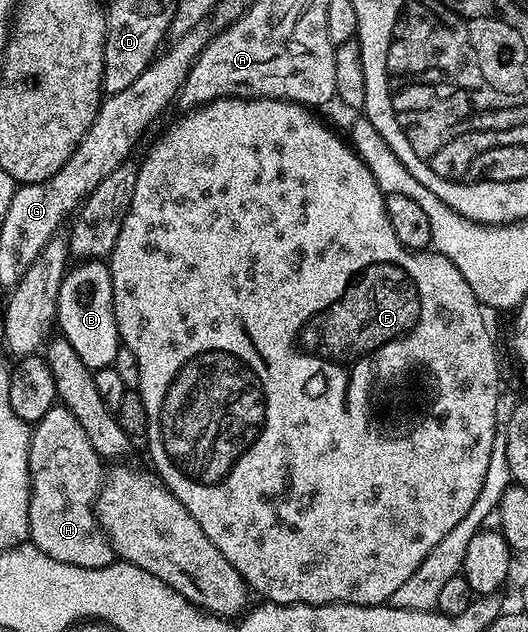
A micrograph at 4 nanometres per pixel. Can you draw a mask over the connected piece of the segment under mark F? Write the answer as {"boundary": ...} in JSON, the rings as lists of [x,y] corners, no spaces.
{"boundary":[[[216,99],[189,110],[185,119],[180,119],[168,131],[168,136],[160,140],[137,166],[137,185],[134,188],[133,201],[130,203],[126,221],[122,221],[122,233],[114,241],[110,256],[112,268],[112,292],[114,293],[114,317],[123,347],[130,349],[138,361],[139,393],[146,405],[148,434],[146,444],[152,454],[152,463],[156,466],[155,474],[161,483],[182,501],[182,505],[202,525],[202,533],[214,541],[214,545],[238,569],[253,592],[256,591],[269,603],[349,603],[363,607],[379,607],[387,604],[392,594],[403,585],[426,561],[430,549],[466,517],[474,505],[478,493],[482,493],[482,481],[486,477],[486,468],[490,465],[490,449],[494,445],[494,433],[498,426],[496,410],[500,407],[500,359],[496,356],[496,343],[484,324],[485,308],[474,297],[474,289],[458,273],[458,269],[445,255],[437,255],[431,250],[407,251],[394,237],[394,225],[386,213],[385,194],[374,181],[367,165],[360,156],[344,143],[332,131],[327,131],[309,108],[290,103],[287,99]]]}

